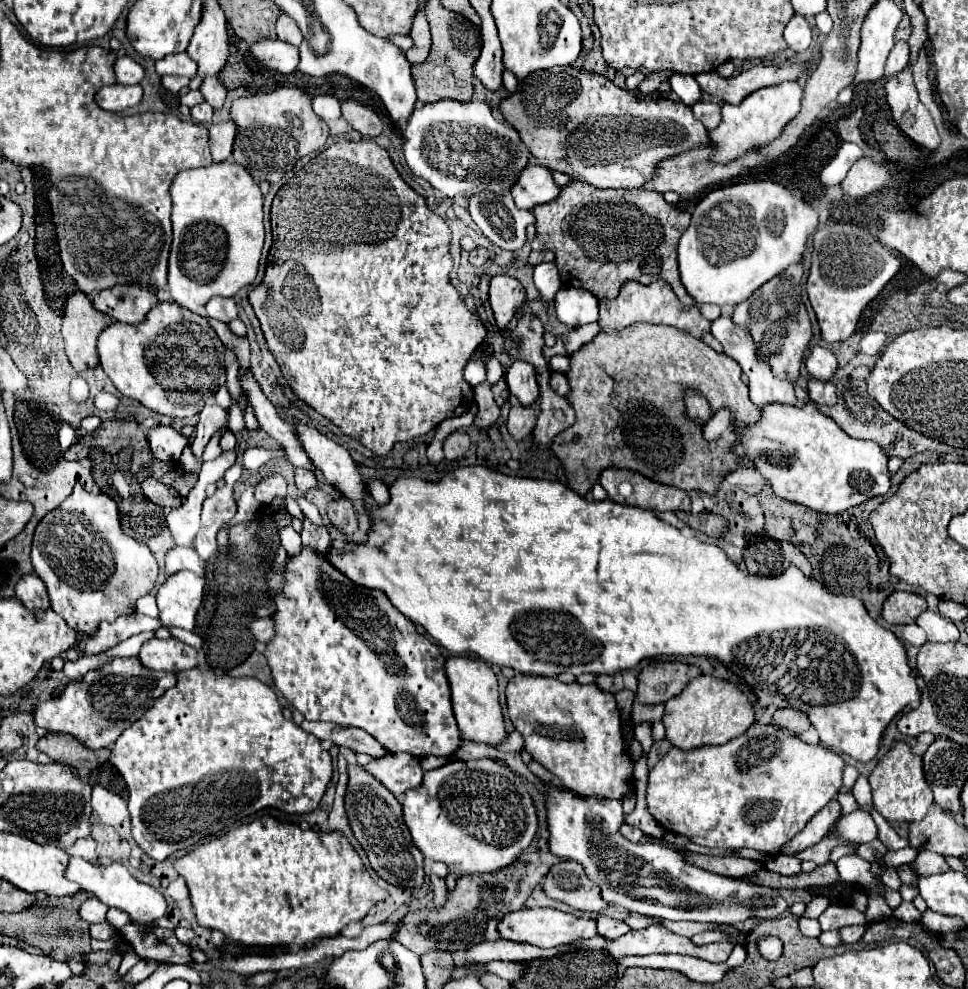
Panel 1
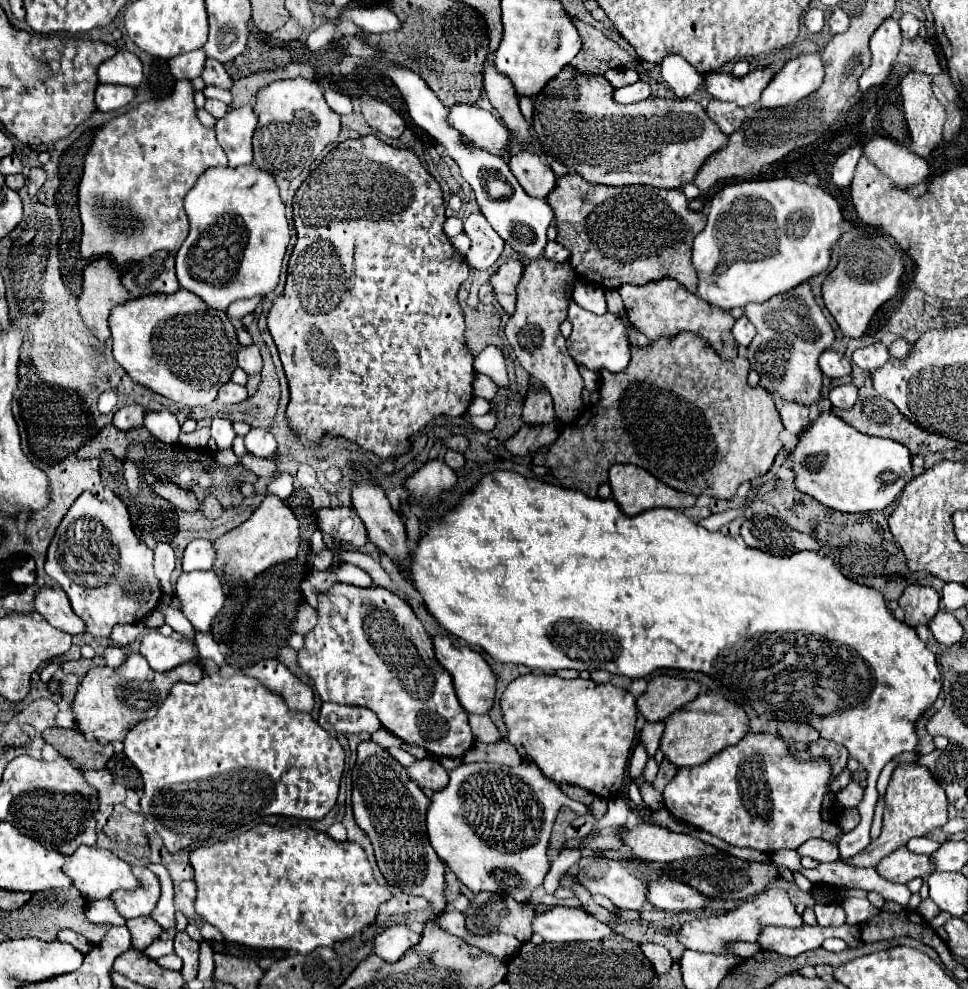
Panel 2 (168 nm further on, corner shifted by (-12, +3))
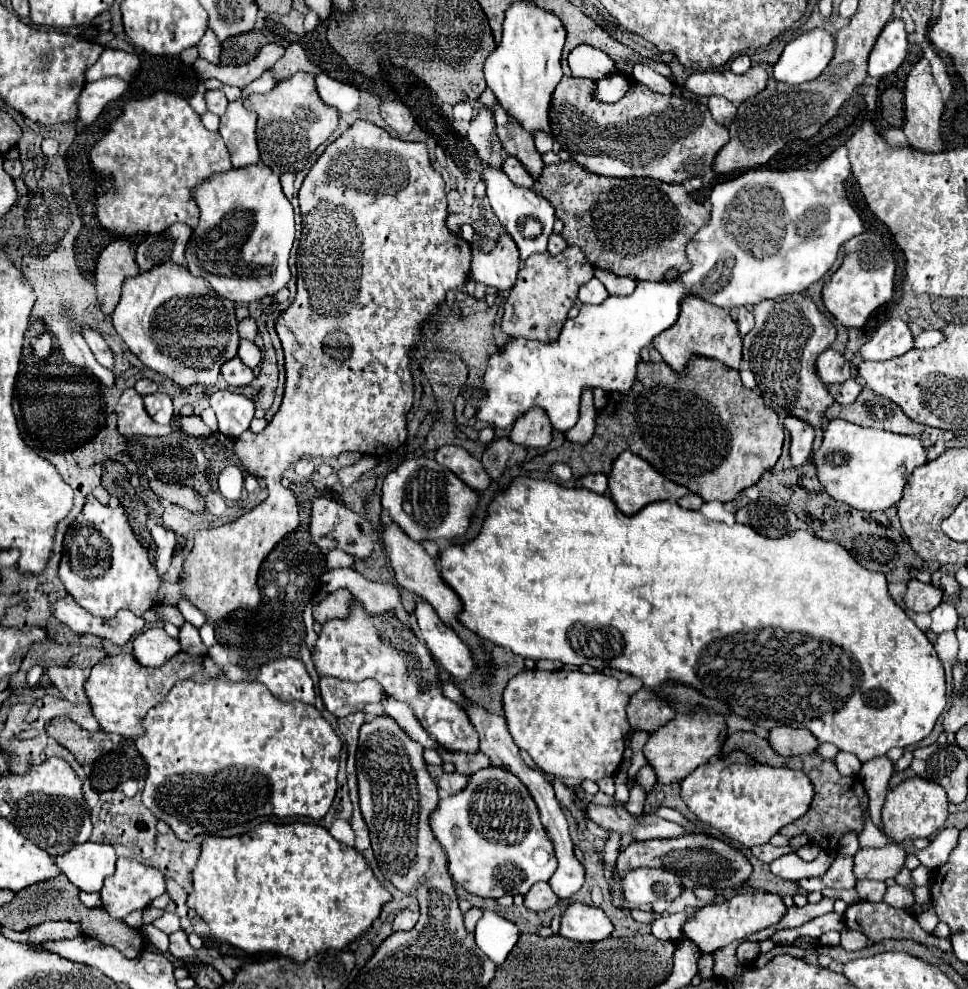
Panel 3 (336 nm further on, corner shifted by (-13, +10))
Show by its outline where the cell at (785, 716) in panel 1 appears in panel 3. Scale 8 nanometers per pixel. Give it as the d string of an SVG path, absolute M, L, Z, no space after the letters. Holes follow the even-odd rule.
M774 727L768 735L770 747L782 757L796 757L816 751L818 741L806 729L790 729L790 727Z

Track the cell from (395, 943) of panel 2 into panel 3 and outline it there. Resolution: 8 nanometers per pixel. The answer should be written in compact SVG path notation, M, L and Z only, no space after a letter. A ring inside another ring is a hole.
M404 909L404 911L400 911L398 915L396 915L396 919L394 919L394 931L410 931L414 925L416 925L416 921L418 921L418 911L414 909Z

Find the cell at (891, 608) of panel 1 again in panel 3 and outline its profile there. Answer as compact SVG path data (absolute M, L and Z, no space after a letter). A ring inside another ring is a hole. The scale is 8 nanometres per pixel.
M910 579L908 581L908 591L904 595L904 603L908 609L922 613L922 611L932 611L934 607L938 607L944 599L942 589L934 587L932 583L920 583L918 579Z

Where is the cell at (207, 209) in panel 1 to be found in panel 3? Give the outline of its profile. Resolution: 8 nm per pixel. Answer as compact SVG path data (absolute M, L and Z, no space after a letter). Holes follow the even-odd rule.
M258 163L258 165L250 165L250 167L242 167L242 169L230 169L218 177L212 177L210 181L204 181L204 185L200 185L198 189L194 189L194 197L198 201L200 207L200 223L194 229L192 237L190 237L190 245L186 247L186 267L190 269L190 273L194 273L196 277L204 277L206 281L210 281L210 285L214 287L214 291L234 303L252 303L252 301L260 301L264 297L272 297L276 295L282 287L286 287L286 283L290 281L290 267L288 267L288 257L290 257L290 249L294 243L294 207L292 203L286 199L286 195L282 193L280 187L280 179L278 175L274 175L266 165Z

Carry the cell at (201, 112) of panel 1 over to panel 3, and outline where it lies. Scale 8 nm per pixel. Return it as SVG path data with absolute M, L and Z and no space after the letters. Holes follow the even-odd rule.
M206 91L206 103L208 103L208 111L210 113L216 113L216 115L222 115L226 111L226 105L228 105L228 99L222 91Z

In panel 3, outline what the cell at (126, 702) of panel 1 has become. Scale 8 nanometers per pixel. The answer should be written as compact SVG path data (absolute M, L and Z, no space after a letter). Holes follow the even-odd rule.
M184 651L176 653L166 665L158 669L146 669L134 661L130 653L120 655L108 655L100 663L96 663L90 671L90 677L86 681L86 693L90 697L90 705L94 711L94 717L98 719L100 727L106 733L120 733L124 737L140 737L144 733L142 719L146 717L148 709L164 701L168 691L182 679L200 681L204 671L204 659L192 657Z

